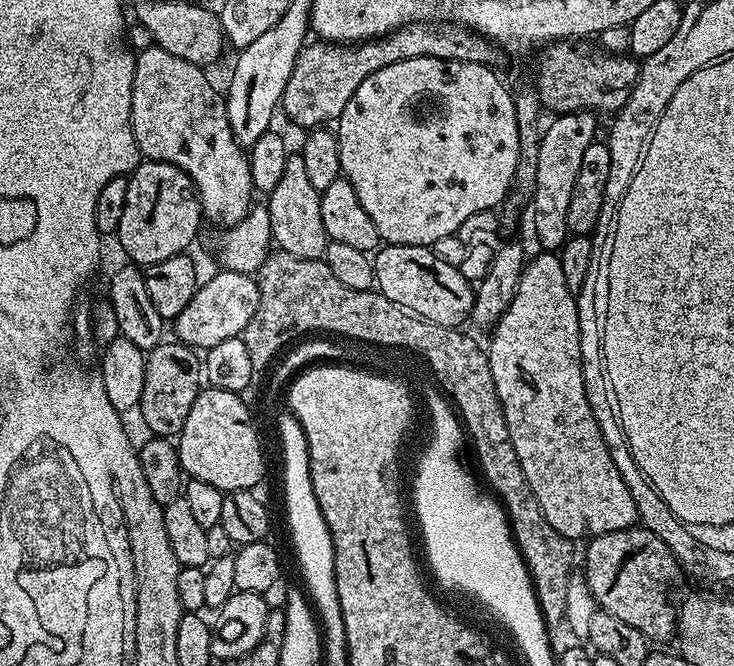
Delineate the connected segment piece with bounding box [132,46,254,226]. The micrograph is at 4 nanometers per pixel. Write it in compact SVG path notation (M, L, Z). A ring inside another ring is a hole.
M161 48L139 49L132 87L132 129L141 157L178 165L196 185L202 216L207 223L209 220L212 224L231 226L242 222L254 204L250 166L245 149L230 130L225 97L216 93L204 72L207 71L201 65L182 62L182 58L174 58L174 54L166 54Z

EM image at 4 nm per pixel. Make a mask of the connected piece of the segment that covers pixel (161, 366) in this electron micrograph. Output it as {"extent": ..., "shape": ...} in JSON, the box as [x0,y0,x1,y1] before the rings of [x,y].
{"extent":[139,342,202,438],"shape":[[[161,342],[144,357],[145,388],[142,390],[139,406],[156,438],[179,437],[186,422],[186,414],[190,414],[190,406],[194,406],[194,398],[202,387],[201,357],[187,344],[168,343]]]}

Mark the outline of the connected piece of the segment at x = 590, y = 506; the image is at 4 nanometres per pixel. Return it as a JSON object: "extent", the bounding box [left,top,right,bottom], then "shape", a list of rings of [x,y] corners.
{"extent":[486,251,637,542],"shape":[[[537,251],[537,256],[527,261],[524,273],[520,275],[518,290],[514,294],[514,302],[502,318],[491,329],[492,341],[486,344],[488,361],[490,362],[490,374],[494,374],[494,390],[498,390],[498,398],[502,402],[502,414],[506,414],[506,426],[510,430],[508,441],[514,446],[514,454],[518,454],[518,462],[522,462],[522,474],[526,474],[526,482],[538,498],[538,506],[542,506],[542,514],[546,514],[546,522],[558,530],[565,538],[573,542],[583,541],[585,538],[601,536],[614,530],[626,530],[637,523],[634,498],[630,498],[630,490],[626,490],[626,482],[622,482],[622,474],[618,466],[614,466],[614,458],[610,458],[606,442],[602,438],[602,430],[590,410],[590,402],[586,398],[586,386],[582,378],[582,354],[580,353],[580,331],[578,330],[578,306],[576,298],[566,286],[566,278],[562,274],[562,262],[556,252]]]}

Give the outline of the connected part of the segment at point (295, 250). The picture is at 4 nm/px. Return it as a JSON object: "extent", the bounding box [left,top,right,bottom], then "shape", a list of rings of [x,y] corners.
{"extent":[266,154,329,260],"shape":[[[290,154],[286,158],[286,166],[282,166],[282,179],[272,192],[267,193],[266,205],[270,216],[272,244],[279,251],[307,260],[319,260],[325,255],[329,238],[326,226],[322,226],[320,192],[314,190],[299,154]]]}

